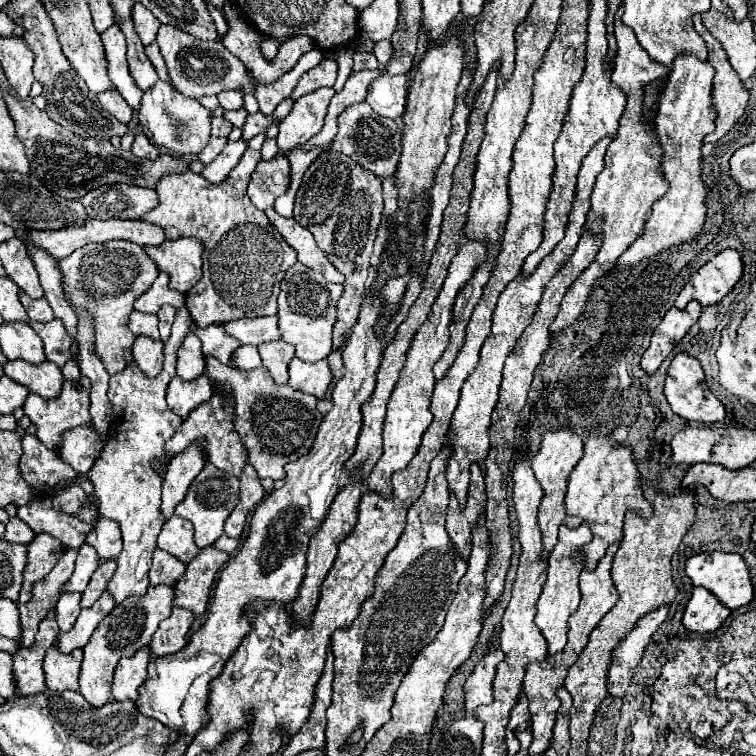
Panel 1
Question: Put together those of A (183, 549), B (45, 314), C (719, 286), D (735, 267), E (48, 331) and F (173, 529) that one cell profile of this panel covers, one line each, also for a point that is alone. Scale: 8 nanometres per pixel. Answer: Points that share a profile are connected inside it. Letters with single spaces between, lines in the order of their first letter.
A F
B
C D
E

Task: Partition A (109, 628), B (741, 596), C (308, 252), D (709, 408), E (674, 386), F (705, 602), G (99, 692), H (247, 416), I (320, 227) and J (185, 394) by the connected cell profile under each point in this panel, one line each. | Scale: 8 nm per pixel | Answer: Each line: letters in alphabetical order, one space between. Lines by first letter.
A G
B
C
D E
F
H
I
J

